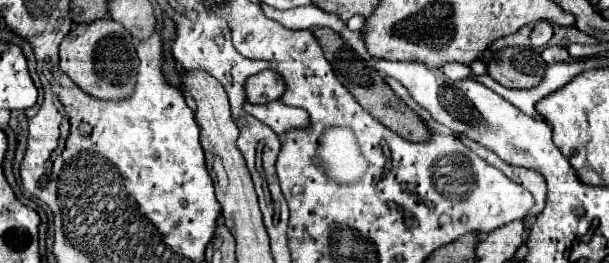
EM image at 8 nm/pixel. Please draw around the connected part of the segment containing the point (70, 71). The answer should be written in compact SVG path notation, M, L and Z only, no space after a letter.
M111 17L97 19L93 23L81 23L69 31L65 41L59 47L61 71L87 95L103 101L121 101L133 95L137 81L137 51L133 37L121 27L121 23Z

